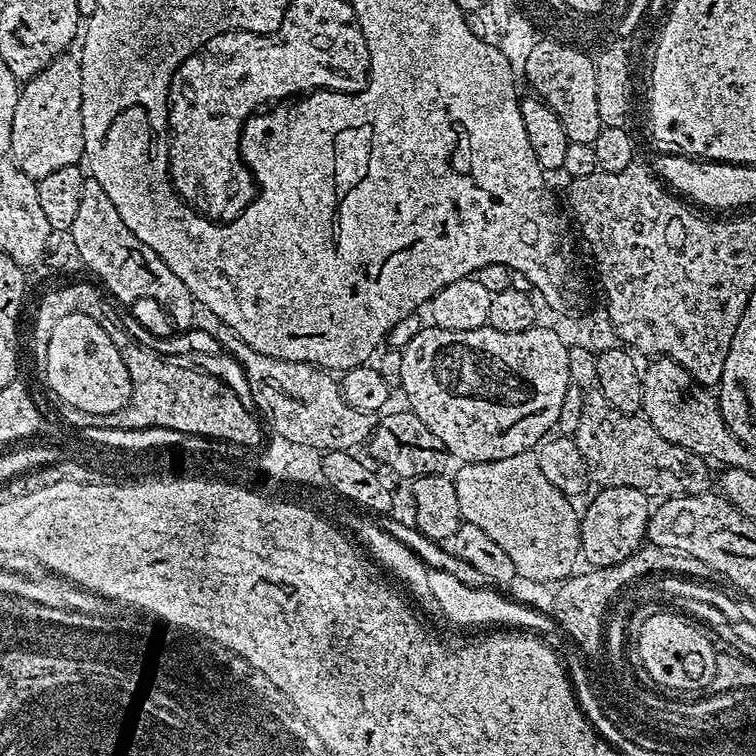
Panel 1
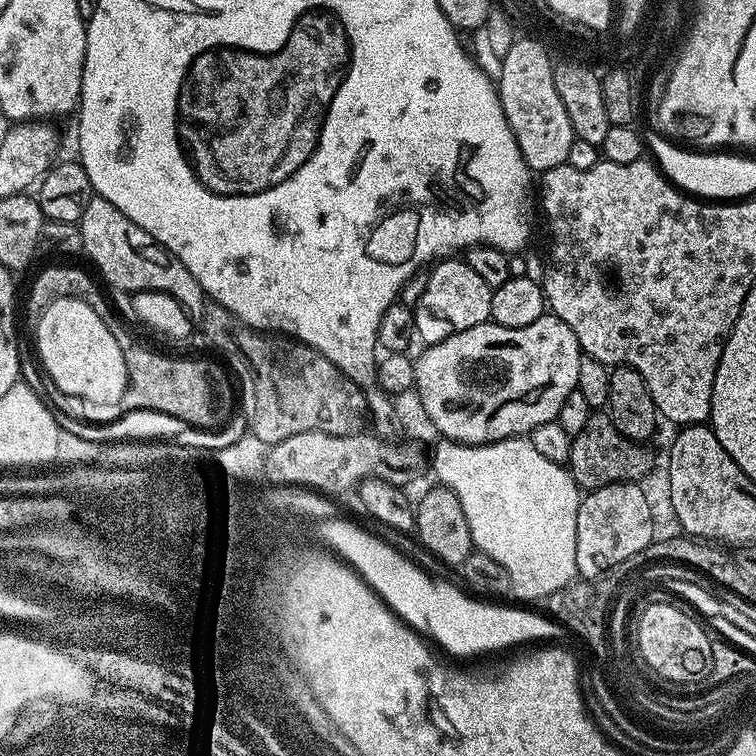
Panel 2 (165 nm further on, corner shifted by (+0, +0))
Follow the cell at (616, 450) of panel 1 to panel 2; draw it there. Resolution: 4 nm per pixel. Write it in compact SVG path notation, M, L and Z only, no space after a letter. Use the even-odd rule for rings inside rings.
M594 414L582 426L582 430L577 436L572 437L572 454L570 457L570 471L577 485L581 489L591 490L601 488L607 484L617 482L640 482L643 476L652 468L652 456L647 452L643 443L635 440L627 440L614 426L611 416L607 414Z

